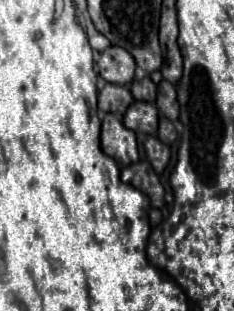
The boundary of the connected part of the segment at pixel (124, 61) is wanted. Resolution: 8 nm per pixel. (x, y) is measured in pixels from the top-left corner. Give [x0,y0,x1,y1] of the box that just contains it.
[98,47,136,85]

